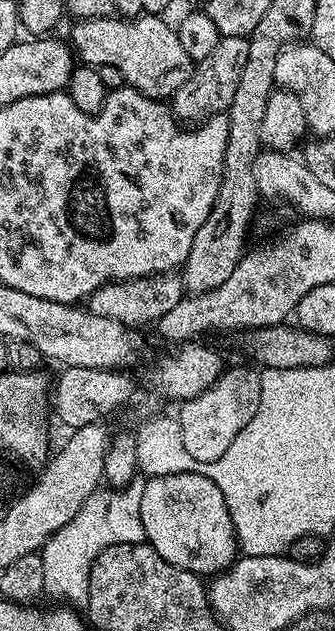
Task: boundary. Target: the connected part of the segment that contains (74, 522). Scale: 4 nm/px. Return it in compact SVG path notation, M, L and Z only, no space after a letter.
M135 479L125 487L99 489L85 500L76 513L59 531L42 546L44 563L44 595L64 599L75 608L85 608L91 567L96 558L110 546L143 544L146 541L143 520L140 517L140 500L145 482Z

